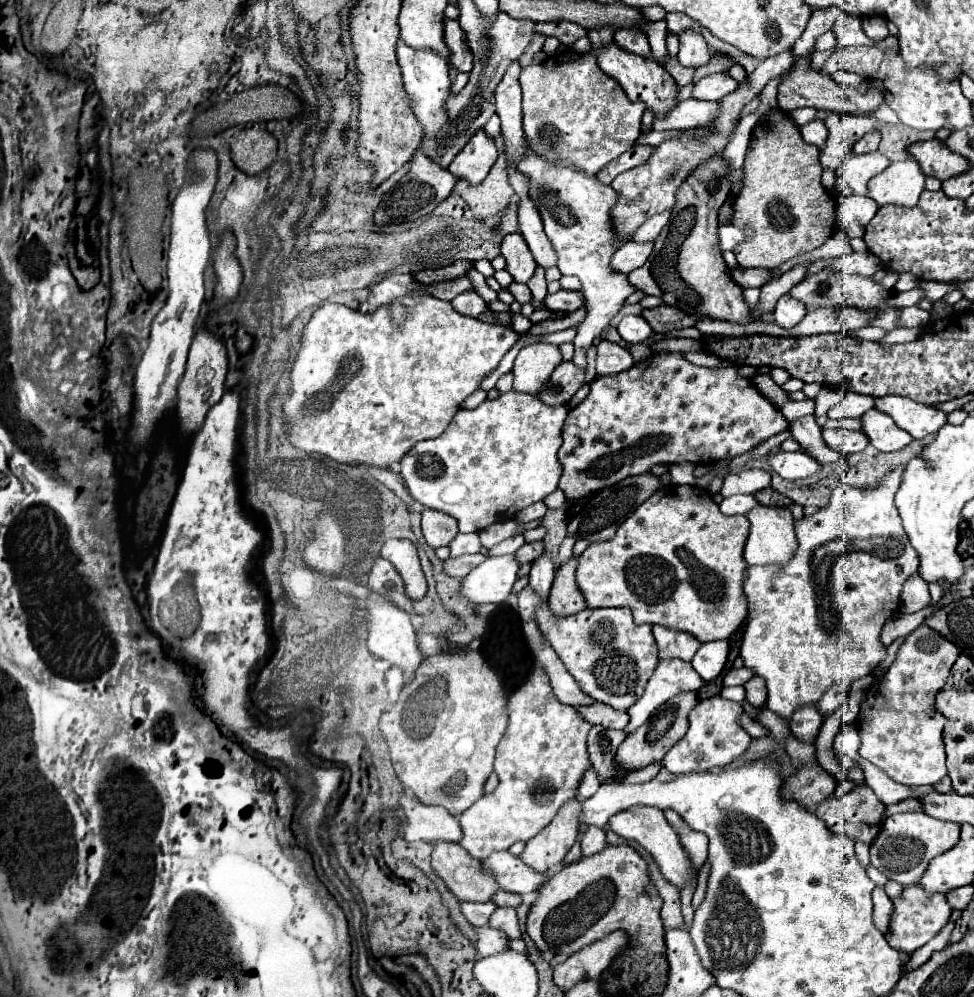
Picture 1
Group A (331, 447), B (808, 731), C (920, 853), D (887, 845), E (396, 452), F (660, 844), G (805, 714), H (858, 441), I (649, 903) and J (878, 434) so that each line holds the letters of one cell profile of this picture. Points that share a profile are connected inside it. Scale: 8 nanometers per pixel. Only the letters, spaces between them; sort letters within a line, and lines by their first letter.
A E
B G
C D
F
H
I
J

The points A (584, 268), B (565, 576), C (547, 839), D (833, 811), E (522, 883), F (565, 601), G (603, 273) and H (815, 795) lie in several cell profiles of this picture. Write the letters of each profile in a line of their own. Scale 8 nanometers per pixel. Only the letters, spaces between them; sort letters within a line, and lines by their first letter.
A G
B F
C
D
E
H

